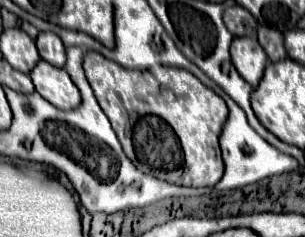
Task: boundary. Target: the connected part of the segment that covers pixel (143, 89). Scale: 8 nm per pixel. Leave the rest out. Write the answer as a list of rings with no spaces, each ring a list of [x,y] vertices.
[[[88,51],[84,55],[84,71],[102,111],[110,119],[112,127],[116,127],[118,137],[124,137],[128,131],[132,131],[136,113],[160,115],[172,123],[172,129],[176,135],[180,135],[180,143],[184,143],[184,185],[214,187],[222,179],[224,163],[218,137],[228,117],[228,107],[224,99],[208,89],[200,79],[186,69],[164,65],[143,71],[124,69],[116,61],[110,61],[96,51]]]

